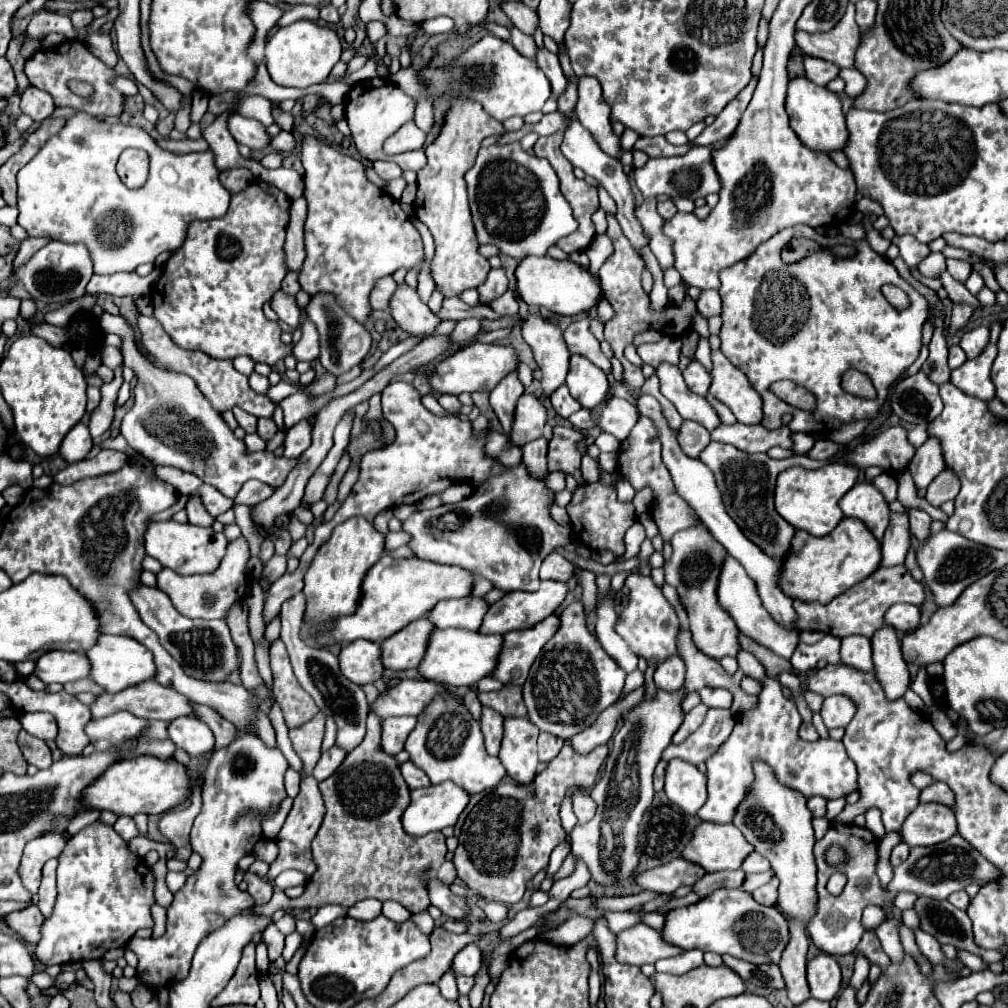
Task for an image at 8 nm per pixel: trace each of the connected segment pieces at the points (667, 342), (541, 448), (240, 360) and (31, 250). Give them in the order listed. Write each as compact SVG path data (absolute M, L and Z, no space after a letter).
M666 335L660 343L640 345L640 347L638 347L638 355L642 357L644 363L652 365L654 369L656 369L660 363L678 365L680 347L682 347L682 341L680 341L678 337L668 337L668 335Z
M544 437L534 439L522 447L524 453L524 465L532 477L544 477L548 473L546 469L546 451L548 451L548 441Z
M236 357L236 359L232 359L232 365L242 375L250 375L254 371L254 361L250 357Z
M28 237L26 241L22 241L22 247L14 259L14 267L22 265L24 261L28 261L28 257L32 257L38 249L42 249L44 245L48 245L52 239L50 237Z

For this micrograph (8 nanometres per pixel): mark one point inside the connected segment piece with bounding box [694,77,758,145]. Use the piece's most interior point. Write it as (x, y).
(726, 123)

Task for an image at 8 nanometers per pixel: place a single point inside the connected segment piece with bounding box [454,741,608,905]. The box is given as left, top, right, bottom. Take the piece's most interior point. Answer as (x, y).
(507, 838)

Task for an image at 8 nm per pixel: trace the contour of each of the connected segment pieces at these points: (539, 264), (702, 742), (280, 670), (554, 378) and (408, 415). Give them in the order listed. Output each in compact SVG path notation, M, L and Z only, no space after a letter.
M548 255L526 257L516 267L516 297L528 305L546 307L556 315L574 317L582 311L590 311L600 299L600 283L592 275L572 261L556 261Z
M708 709L704 723L680 745L668 745L662 759L670 761L674 757L680 757L694 765L706 761L718 749L718 745L728 739L734 729L734 723L736 719L730 709Z
M280 639L270 645L270 667L274 673L274 697L282 709L286 727L302 727L318 713L318 707L312 697L300 689L300 683L294 677L288 653Z
M526 317L522 321L522 333L542 371L542 393L550 397L552 391L564 385L570 363L568 345L562 337L562 331L556 323L542 317Z
M390 381L382 391L382 415L386 421L390 421L396 429L396 441L392 445L370 449L360 459L360 479L352 487L350 495L342 503L342 507L336 511L332 521L320 523L314 531L314 543L308 545L304 555L300 557L300 565L294 573L284 573L278 581L274 581L266 595L264 595L264 625L268 625L276 615L280 615L280 605L292 597L294 593L302 591L304 587L304 573L316 553L316 549L330 537L332 529L342 523L348 517L362 515L368 521L376 517L382 509L396 507L396 505L408 505L424 499L426 495L434 495L444 491L446 487L468 481L472 485L480 483L488 477L488 471L492 467L492 457L482 453L486 431L482 433L480 441L472 441L472 425L470 421L462 421L458 417L438 417L430 413L422 401L420 393L404 381Z

